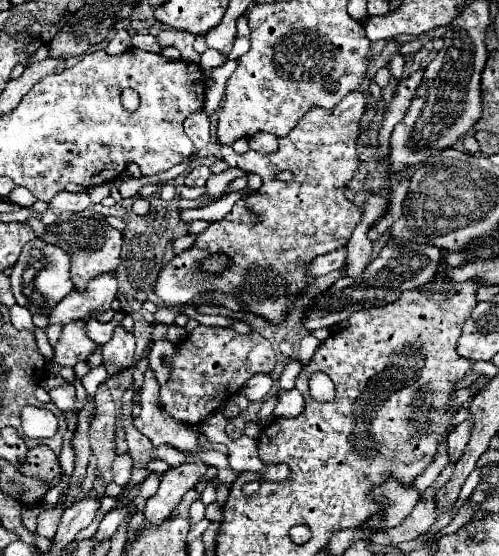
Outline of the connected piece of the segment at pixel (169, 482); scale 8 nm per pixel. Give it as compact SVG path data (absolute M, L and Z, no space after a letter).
M201 461L183 463L175 469L165 471L161 475L159 491L151 499L147 499L145 513L143 513L145 521L151 525L163 523L173 513L181 497L201 481L205 471L207 471L207 465Z

